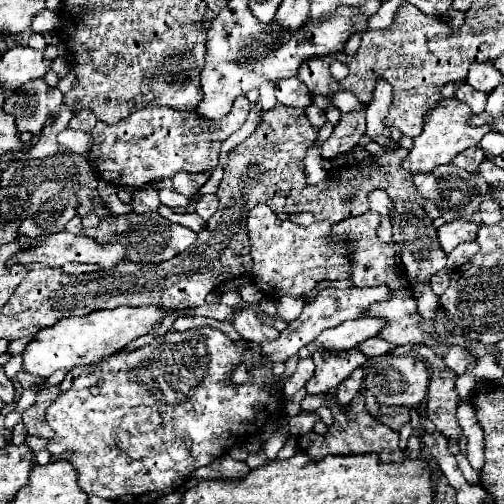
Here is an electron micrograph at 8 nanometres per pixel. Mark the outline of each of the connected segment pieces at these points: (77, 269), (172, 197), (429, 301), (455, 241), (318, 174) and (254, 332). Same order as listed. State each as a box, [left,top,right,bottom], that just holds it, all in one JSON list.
[[62,263,101,275],[159,189,189,209],[417,285,439,319],[437,221,479,253],[305,143,325,183],[233,309,279,343]]

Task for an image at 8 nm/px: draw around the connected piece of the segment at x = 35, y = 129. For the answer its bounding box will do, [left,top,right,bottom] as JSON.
[3,79,63,137]

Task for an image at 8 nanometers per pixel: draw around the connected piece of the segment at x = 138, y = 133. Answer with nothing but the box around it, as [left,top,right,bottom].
[89,97,251,187]

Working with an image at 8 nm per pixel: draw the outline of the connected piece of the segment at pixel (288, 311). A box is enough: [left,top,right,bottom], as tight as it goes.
[275,297,305,321]

